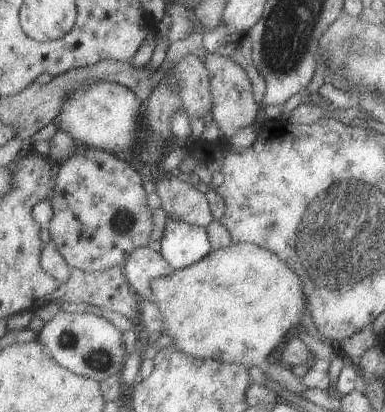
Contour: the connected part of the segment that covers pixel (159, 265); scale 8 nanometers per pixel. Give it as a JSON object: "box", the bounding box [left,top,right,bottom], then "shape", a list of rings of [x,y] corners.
{"box":[123,247,174,301],"shape":[[[137,247],[133,254],[125,261],[123,265],[125,277],[130,281],[131,287],[140,297],[147,301],[155,301],[153,291],[149,287],[151,279],[159,277],[169,277],[173,275],[174,267],[171,267],[161,252],[154,251],[151,247]]]}

